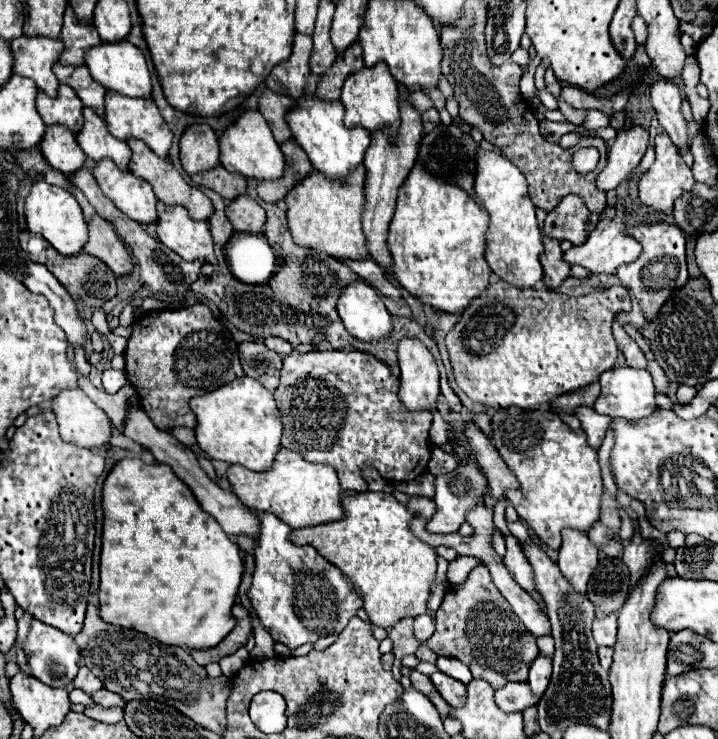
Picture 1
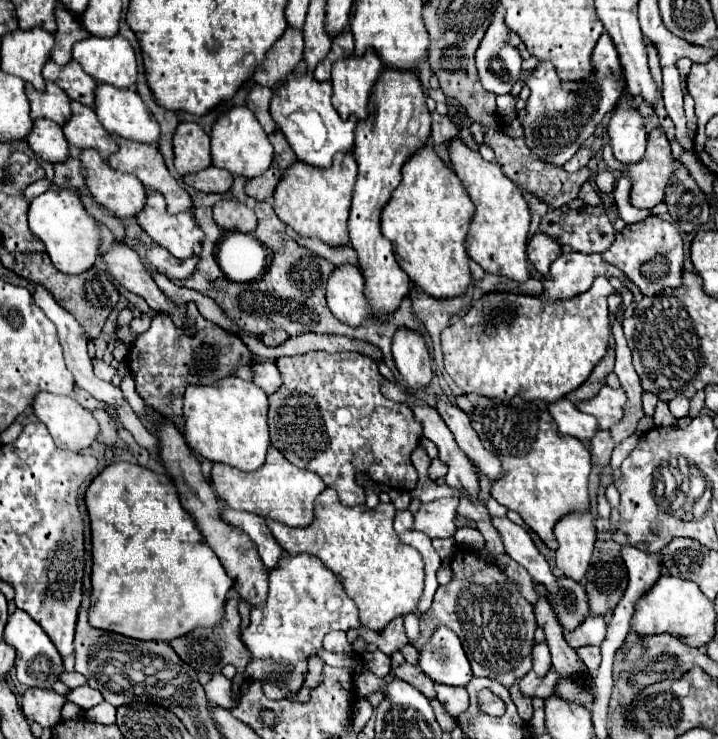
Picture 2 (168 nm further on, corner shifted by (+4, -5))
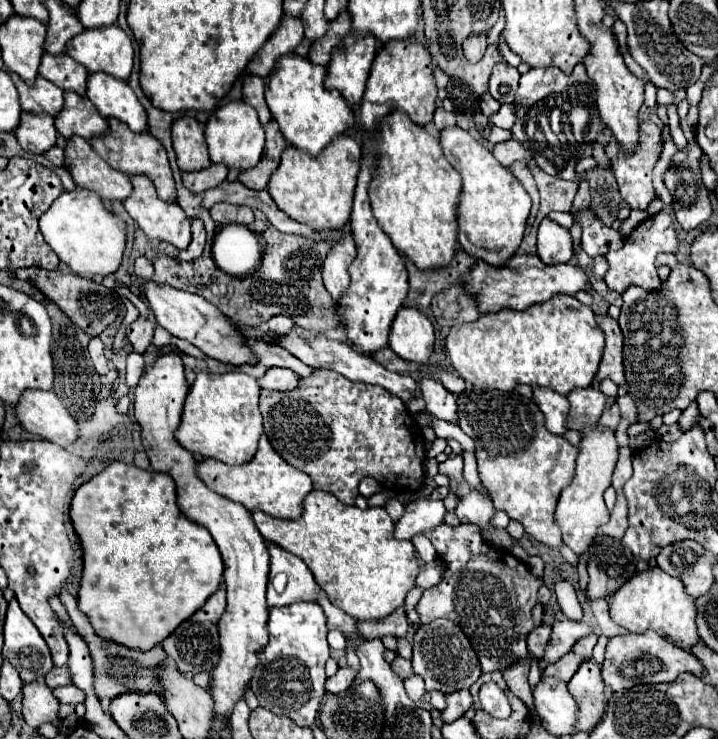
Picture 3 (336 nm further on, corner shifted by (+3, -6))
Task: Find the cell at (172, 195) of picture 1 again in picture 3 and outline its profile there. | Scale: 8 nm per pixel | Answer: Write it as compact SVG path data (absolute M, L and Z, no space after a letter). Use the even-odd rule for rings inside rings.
M107 119L109 123L109 131L107 135L101 135L101 137L95 137L91 143L91 147L117 171L123 171L123 173L143 173L147 175L159 197L163 201L175 201L175 181L173 181L173 175L171 175L171 167L169 167L169 161L167 161L167 153L165 153L165 147L159 143L159 139L155 139L149 131L145 133L133 133L131 129L127 129L125 123L117 121L117 119Z

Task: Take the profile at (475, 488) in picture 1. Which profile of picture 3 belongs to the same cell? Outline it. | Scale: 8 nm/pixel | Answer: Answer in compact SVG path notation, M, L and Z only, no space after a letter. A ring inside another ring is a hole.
M417 499L405 505L401 521L395 521L395 539L411 539L417 533L437 527L443 523L445 505L435 499Z

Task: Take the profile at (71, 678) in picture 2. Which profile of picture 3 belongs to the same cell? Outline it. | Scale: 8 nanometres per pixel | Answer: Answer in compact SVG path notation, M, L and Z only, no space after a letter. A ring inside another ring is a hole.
M53 667L53 669L45 675L45 683L47 683L51 689L61 687L61 685L69 685L71 679L69 679L67 667Z

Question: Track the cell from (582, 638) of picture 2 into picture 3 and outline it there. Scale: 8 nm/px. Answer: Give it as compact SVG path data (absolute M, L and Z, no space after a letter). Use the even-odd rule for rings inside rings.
M555 621L553 623L553 633L549 639L549 645L545 647L545 655L539 659L539 669L545 669L545 665L551 665L553 661L559 661L563 655L571 651L577 639L593 633L593 627L583 623L583 621Z

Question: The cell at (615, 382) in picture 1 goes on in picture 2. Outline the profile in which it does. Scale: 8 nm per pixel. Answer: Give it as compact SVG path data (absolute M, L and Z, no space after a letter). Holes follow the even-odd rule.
M604 386L592 400L580 402L578 410L596 416L598 426L602 430L610 430L614 424L618 424L624 418L626 402L628 402L628 396L622 386L620 388Z

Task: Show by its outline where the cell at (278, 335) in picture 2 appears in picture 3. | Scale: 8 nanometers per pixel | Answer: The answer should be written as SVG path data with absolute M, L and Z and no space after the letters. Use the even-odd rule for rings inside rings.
M277 315L277 317L271 317L271 319L269 319L269 331L271 331L271 333L287 333L291 327L293 327L291 317Z

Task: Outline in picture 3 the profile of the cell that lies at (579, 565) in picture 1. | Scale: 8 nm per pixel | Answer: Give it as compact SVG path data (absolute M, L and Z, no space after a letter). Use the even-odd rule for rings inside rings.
M589 425L589 429L581 429L581 445L577 457L577 473L571 485L561 491L557 503L557 521L563 533L563 543L575 551L577 555L585 553L597 533L597 527L609 521L609 509L605 507L603 493L611 485L611 475L619 457L619 445L615 439L615 431L603 425Z

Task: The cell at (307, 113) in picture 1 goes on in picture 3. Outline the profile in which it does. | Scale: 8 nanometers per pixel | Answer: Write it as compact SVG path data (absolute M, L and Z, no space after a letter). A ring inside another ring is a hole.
M289 53L289 57L281 57L281 61L277 61L273 73L267 77L265 87L267 105L285 139L311 155L323 151L335 135L345 133L355 123L355 113L349 103L341 97L341 93L325 89L323 79L325 67L313 65L309 59Z

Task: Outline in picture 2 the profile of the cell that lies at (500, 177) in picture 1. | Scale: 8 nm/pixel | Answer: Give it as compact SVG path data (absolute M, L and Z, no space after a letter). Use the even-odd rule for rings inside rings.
M452 140L450 160L454 172L462 180L470 200L476 206L472 228L466 240L468 256L490 274L506 276L516 282L526 282L530 278L526 258L530 212L520 188L500 170L496 162L486 162L476 150L470 150L460 140Z

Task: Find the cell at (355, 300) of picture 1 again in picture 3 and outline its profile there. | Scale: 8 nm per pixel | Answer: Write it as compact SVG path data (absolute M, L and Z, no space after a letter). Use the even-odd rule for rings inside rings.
M351 235L341 237L341 241L337 241L337 245L331 247L321 271L323 271L323 283L327 291L331 293L333 301L341 299L341 295L345 293L349 285L347 267L353 263L355 257L357 257L357 249L355 249L355 241Z

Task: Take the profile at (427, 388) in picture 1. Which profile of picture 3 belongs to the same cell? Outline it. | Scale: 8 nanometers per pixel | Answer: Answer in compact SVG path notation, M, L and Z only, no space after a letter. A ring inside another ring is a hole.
M401 307L389 331L389 347L405 361L425 365L433 353L435 329L429 317L417 309Z

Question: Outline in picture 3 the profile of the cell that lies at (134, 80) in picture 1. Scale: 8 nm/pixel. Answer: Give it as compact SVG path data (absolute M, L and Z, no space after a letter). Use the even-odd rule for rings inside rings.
M109 25L109 29L87 29L85 33L79 33L77 37L73 37L73 41L69 41L69 45L65 45L65 53L71 55L77 63L85 65L91 73L105 71L123 81L129 79L133 67L133 43L117 25Z

